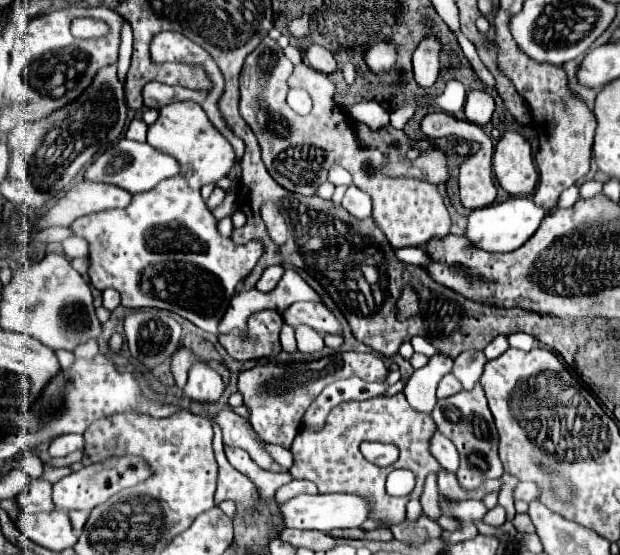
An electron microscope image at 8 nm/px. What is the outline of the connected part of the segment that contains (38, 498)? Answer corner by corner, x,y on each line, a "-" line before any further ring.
32,480
18,496
16,504
20,512
52,512
54,502
52,502
52,484
46,480

